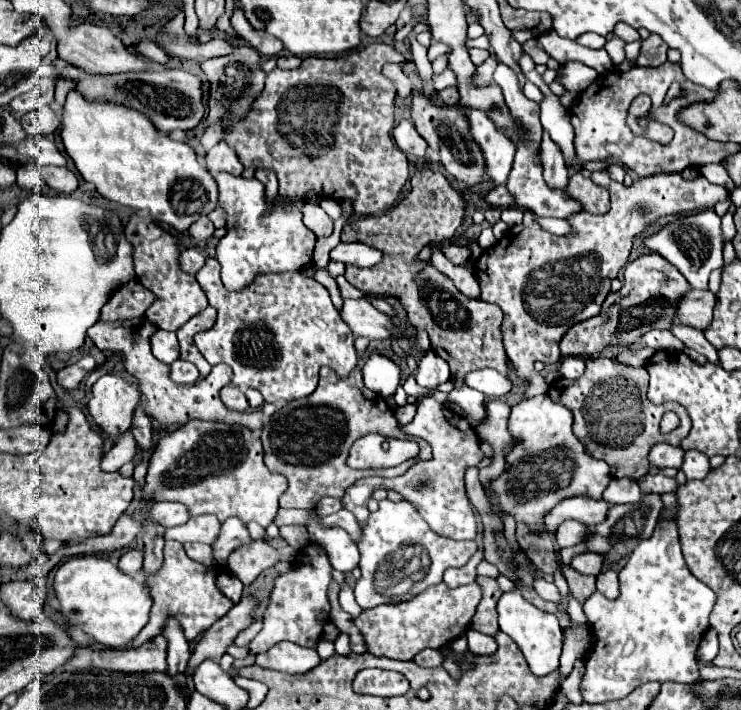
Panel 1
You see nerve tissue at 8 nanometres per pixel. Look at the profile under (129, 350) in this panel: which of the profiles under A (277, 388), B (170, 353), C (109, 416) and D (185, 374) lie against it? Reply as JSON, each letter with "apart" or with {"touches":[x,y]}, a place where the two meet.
{"A":{"touches":[227,366]},"B":{"touches":[152,352]},"C":{"touches":[139,392]},"D":{"touches":[179,383]}}

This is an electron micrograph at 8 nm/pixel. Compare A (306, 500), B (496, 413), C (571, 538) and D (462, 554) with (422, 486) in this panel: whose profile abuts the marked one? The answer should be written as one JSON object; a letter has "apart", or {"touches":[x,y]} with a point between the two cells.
{"A":{"touches":[409,435]},"B":{"touches":[476,432]},"C":"apart","D":{"touches":[430,527]}}

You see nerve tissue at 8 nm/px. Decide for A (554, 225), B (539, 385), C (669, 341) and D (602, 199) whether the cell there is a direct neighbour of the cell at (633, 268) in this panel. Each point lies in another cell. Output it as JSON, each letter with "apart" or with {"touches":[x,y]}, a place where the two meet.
{"A":"apart","B":{"touches":[577,323]},"C":{"touches":[646,332]},"D":"apart"}

